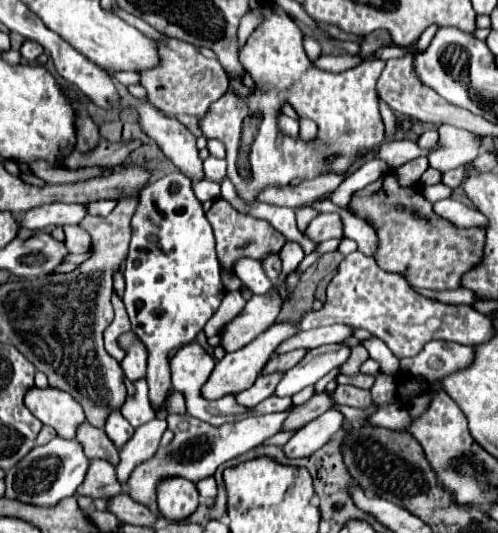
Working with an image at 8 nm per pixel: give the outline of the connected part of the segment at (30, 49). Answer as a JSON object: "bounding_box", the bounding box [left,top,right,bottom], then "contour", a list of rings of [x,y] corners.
{"bounding_box":[21,40,43,62],"contour":[[[29,40],[23,42],[23,46],[21,46],[21,56],[23,56],[25,60],[35,62],[41,54],[43,54],[43,48],[41,48],[37,42],[29,42]]]}

